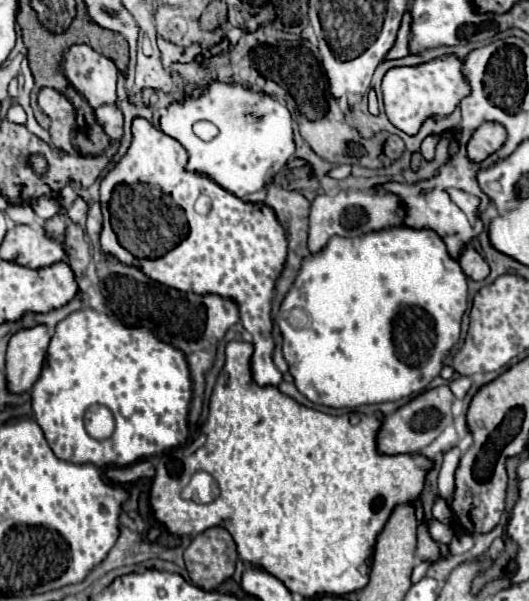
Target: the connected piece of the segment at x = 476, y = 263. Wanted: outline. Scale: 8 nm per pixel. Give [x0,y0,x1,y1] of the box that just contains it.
[460,247,490,281]

